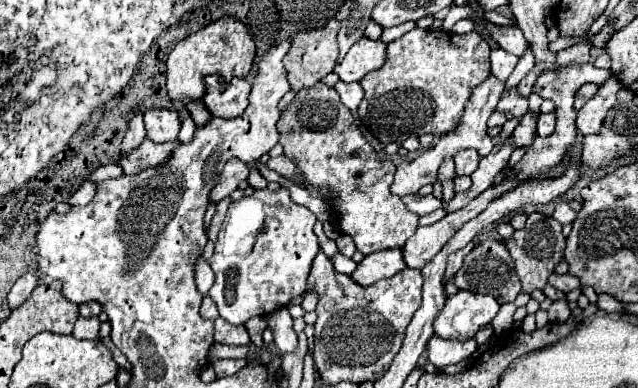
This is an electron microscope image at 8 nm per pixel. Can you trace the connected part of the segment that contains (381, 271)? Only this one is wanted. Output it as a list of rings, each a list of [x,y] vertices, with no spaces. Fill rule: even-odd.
[[[393,248],[393,250],[381,250],[375,254],[365,256],[357,270],[351,274],[351,278],[361,284],[361,286],[371,286],[377,280],[383,278],[393,278],[395,274],[403,272],[407,268],[405,260],[403,260],[403,250],[401,248]]]

